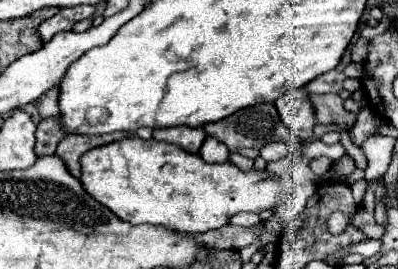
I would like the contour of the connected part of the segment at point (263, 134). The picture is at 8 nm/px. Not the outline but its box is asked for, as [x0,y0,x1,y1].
[203,103,281,159]

